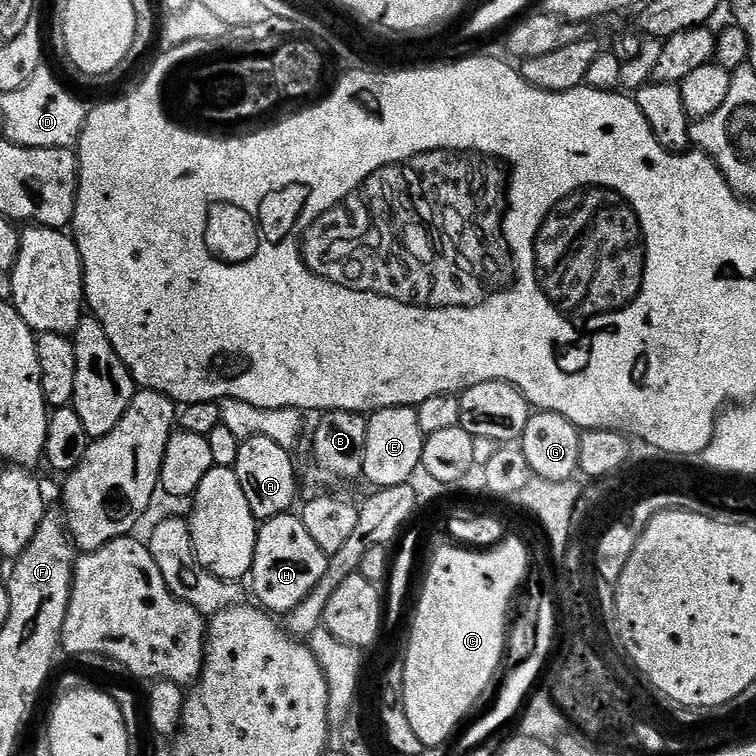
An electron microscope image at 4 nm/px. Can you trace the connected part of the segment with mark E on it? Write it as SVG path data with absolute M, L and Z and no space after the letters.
M388 407L369 415L366 438L366 458L363 459L363 479L369 481L375 489L409 483L412 474L420 468L422 450L424 449L424 435L418 423L415 407Z

